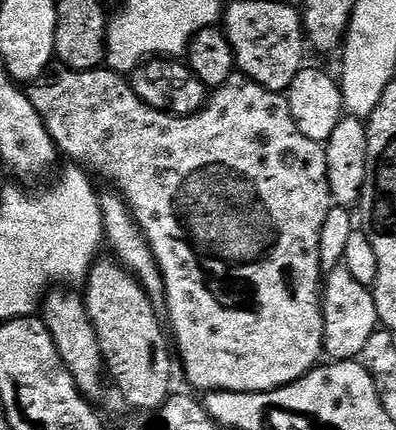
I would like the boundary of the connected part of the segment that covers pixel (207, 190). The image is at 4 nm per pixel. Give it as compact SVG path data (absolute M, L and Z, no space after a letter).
M58 69L53 72L54 80L51 83L47 81L39 82L37 85L29 88L28 94L32 105L36 105L36 113L40 113L40 117L44 121L44 125L48 129L48 133L52 137L52 141L58 147L59 152L63 156L66 155L75 164L81 165L87 172L99 175L102 179L107 179L110 183L115 183L117 190L123 199L126 200L130 210L134 213L134 220L142 226L142 232L148 237L148 241L152 245L152 253L156 257L156 261L162 270L164 283L166 285L166 298L164 306L170 310L170 321L174 329L172 331L172 343L176 348L177 358L180 360L180 371L186 374L186 379L195 387L195 392L209 393L212 391L235 391L236 393L252 393L253 391L271 391L277 387L283 387L289 383L295 383L300 377L304 377L314 367L319 366L320 360L324 355L324 317L322 316L322 288L324 286L324 272L322 262L320 261L320 231L324 229L324 217L328 217L332 206L330 198L330 186L328 185L328 165L326 164L326 148L323 144L312 141L312 137L304 137L304 133L300 133L300 129L296 125L296 121L292 117L292 109L290 108L290 100L285 94L277 91L269 91L264 89L264 85L260 85L256 81L252 81L248 76L241 73L235 73L231 79L226 82L223 87L217 88L207 98L206 106L201 111L197 111L195 115L167 115L165 111L157 111L152 109L144 101L140 101L140 97L136 97L133 86L129 82L126 83L121 74L109 69L99 69L97 71L68 71Z

